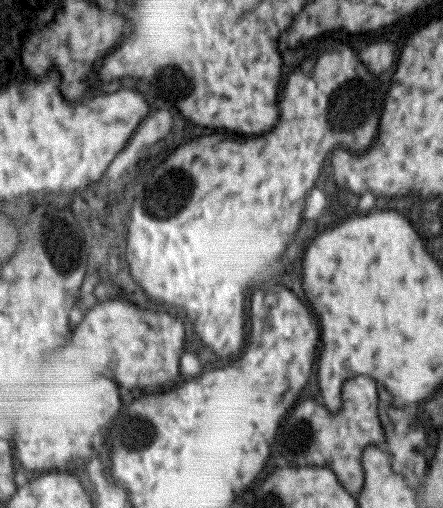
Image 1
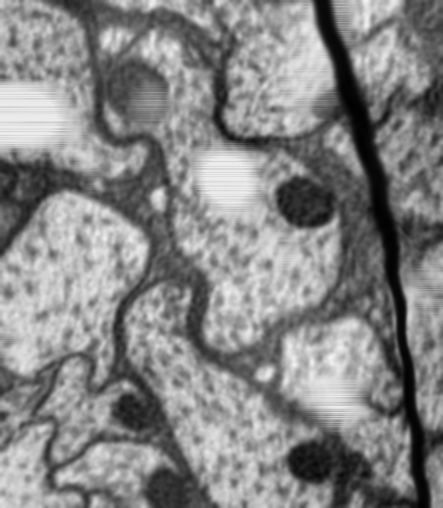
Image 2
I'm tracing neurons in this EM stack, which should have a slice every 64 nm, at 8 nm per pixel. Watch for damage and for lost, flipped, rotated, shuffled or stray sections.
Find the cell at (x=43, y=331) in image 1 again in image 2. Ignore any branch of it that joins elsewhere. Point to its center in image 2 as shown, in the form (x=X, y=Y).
(x=411, y=337)

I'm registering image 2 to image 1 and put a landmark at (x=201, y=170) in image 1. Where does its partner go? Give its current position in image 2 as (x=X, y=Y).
(x=277, y=177)

